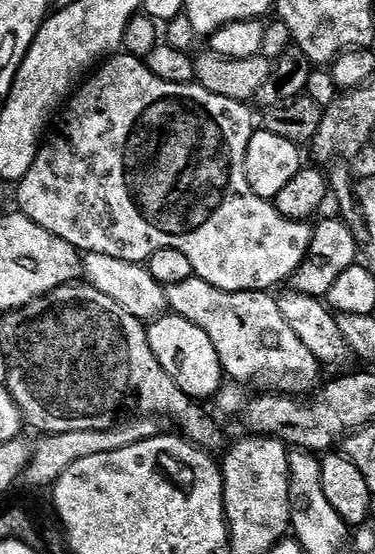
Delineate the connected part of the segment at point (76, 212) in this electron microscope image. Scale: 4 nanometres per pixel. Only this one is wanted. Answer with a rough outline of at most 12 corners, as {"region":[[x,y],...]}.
{"region":[[116,54],[17,184],[80,253],[270,292],[313,227],[247,103]]}

